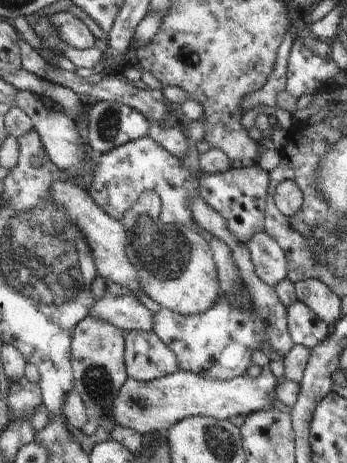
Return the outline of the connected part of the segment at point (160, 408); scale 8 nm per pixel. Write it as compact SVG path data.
M267 366L261 367L261 373L253 379L243 375L227 381L207 380L180 369L176 374L155 379L153 382L125 379L120 396L116 400L116 425L133 429L141 436L151 431L163 434L173 426L173 423L187 417L204 416L217 420L247 417L256 410L273 409L275 381Z

